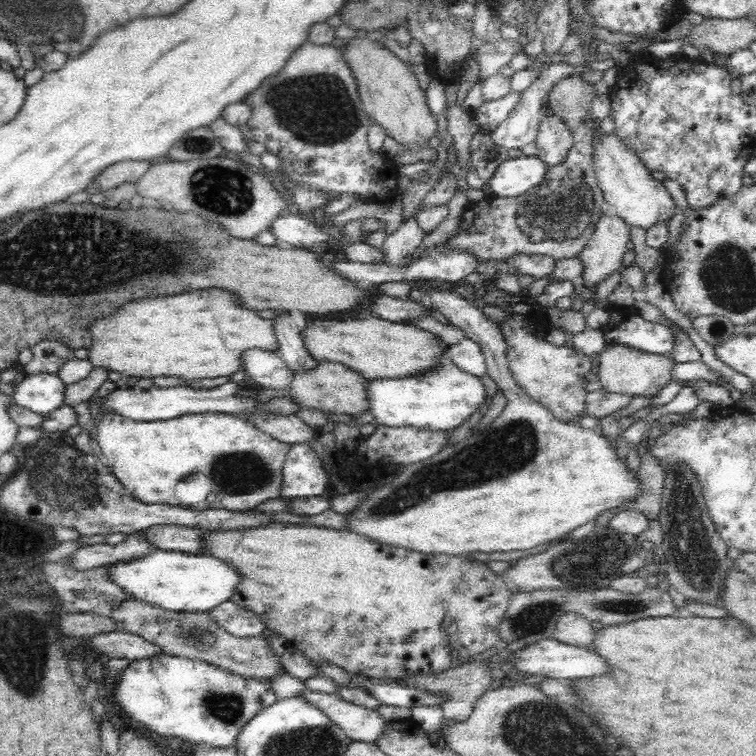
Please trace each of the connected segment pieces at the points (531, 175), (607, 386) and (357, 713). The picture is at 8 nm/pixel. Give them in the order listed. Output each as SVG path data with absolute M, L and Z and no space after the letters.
M522 155L518 158L506 159L502 164L499 164L494 172L487 178L485 183L488 186L489 196L496 198L514 198L528 192L530 188L536 186L545 176L547 168L545 163L536 155L527 157Z
M612 345L606 346L596 358L594 374L602 393L652 397L672 378L673 362L669 354L646 354L634 348Z
M304 689L297 697L321 710L352 741L375 743L385 728L375 709L346 702L335 694Z

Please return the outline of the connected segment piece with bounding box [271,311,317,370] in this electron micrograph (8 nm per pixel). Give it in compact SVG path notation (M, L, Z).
M282 311L278 316L274 316L271 322L274 324L274 336L278 340L276 352L292 370L311 369L317 365L310 353L306 353L301 331L292 318L292 312Z

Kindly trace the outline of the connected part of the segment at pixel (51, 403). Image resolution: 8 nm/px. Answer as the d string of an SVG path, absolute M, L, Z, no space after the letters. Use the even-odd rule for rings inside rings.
M24 373L14 383L13 403L27 408L34 414L48 414L61 406L65 398L65 386L55 373Z

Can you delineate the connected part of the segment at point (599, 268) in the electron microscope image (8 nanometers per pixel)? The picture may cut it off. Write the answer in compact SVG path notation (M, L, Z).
M611 212L598 220L594 234L577 257L582 265L584 288L595 291L602 281L622 270L623 256L628 250L629 227Z

